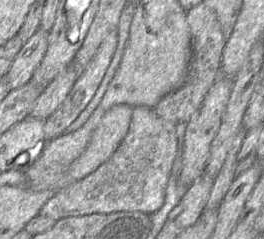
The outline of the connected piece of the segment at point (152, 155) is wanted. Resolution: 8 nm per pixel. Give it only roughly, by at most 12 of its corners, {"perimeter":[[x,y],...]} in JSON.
{"perimeter":[[133,107],[111,157],[58,190],[57,221],[160,209],[176,125]]}

